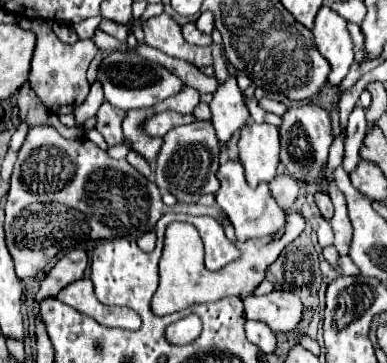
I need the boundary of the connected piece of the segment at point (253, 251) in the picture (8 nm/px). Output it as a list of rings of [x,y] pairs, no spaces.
[[[290,213],[284,229],[280,229],[280,233],[274,233],[274,237],[249,239],[245,242],[237,240],[234,227],[229,224],[225,227],[225,234],[238,246],[241,257],[238,261],[229,263],[226,269],[211,272],[204,266],[204,245],[198,231],[188,223],[168,225],[162,259],[159,261],[159,287],[152,297],[152,313],[156,313],[158,317],[164,317],[164,315],[182,311],[192,303],[216,301],[226,295],[238,295],[242,299],[250,297],[252,291],[262,283],[266,269],[278,259],[282,249],[288,243],[292,243],[302,231],[304,231],[304,219],[298,213]]]

